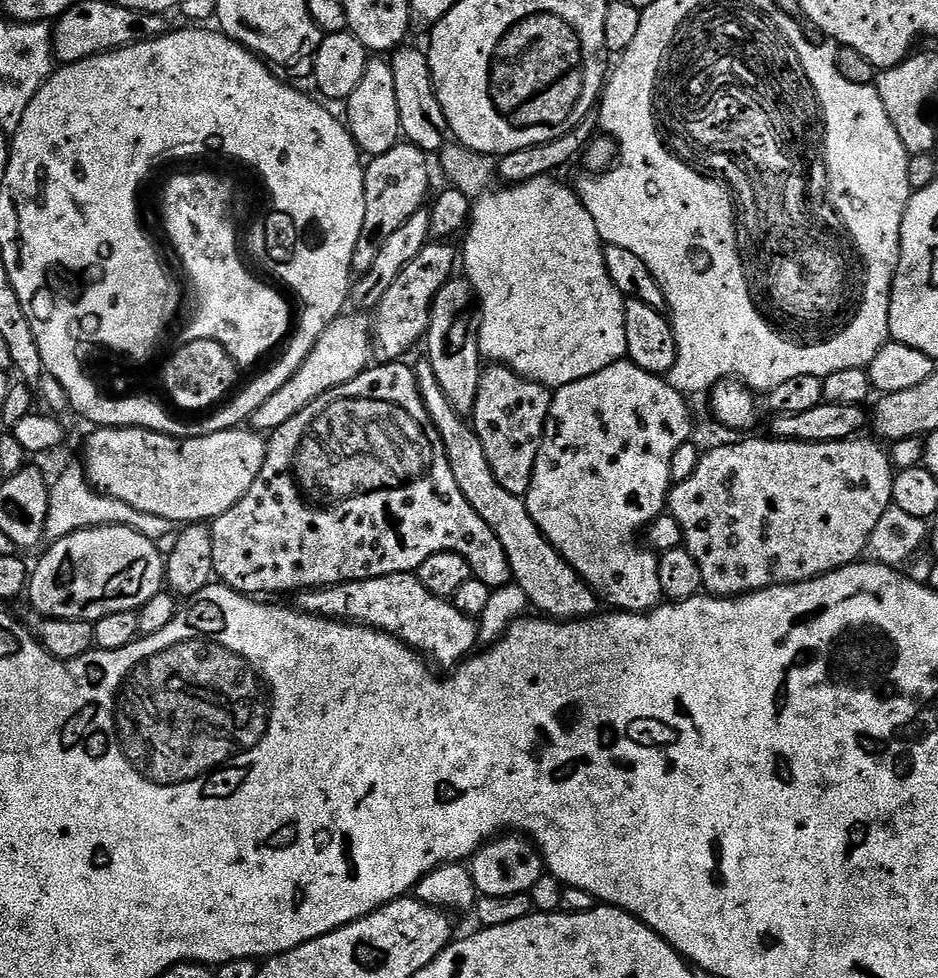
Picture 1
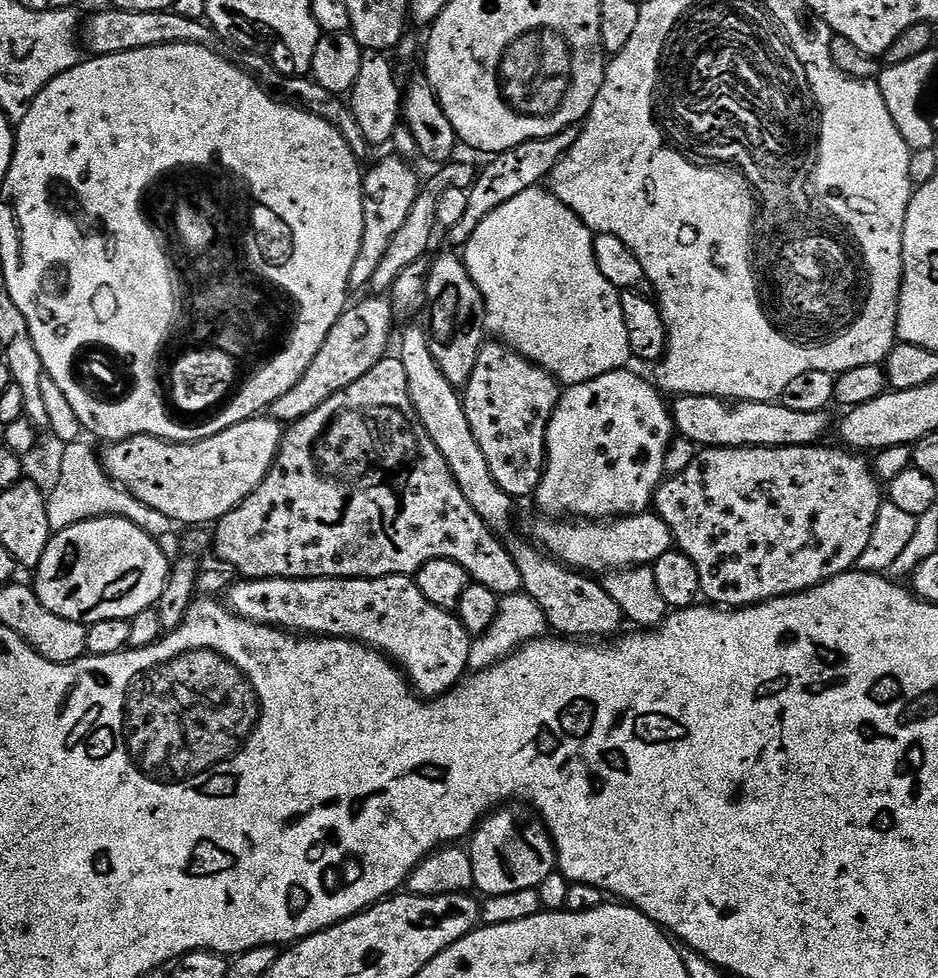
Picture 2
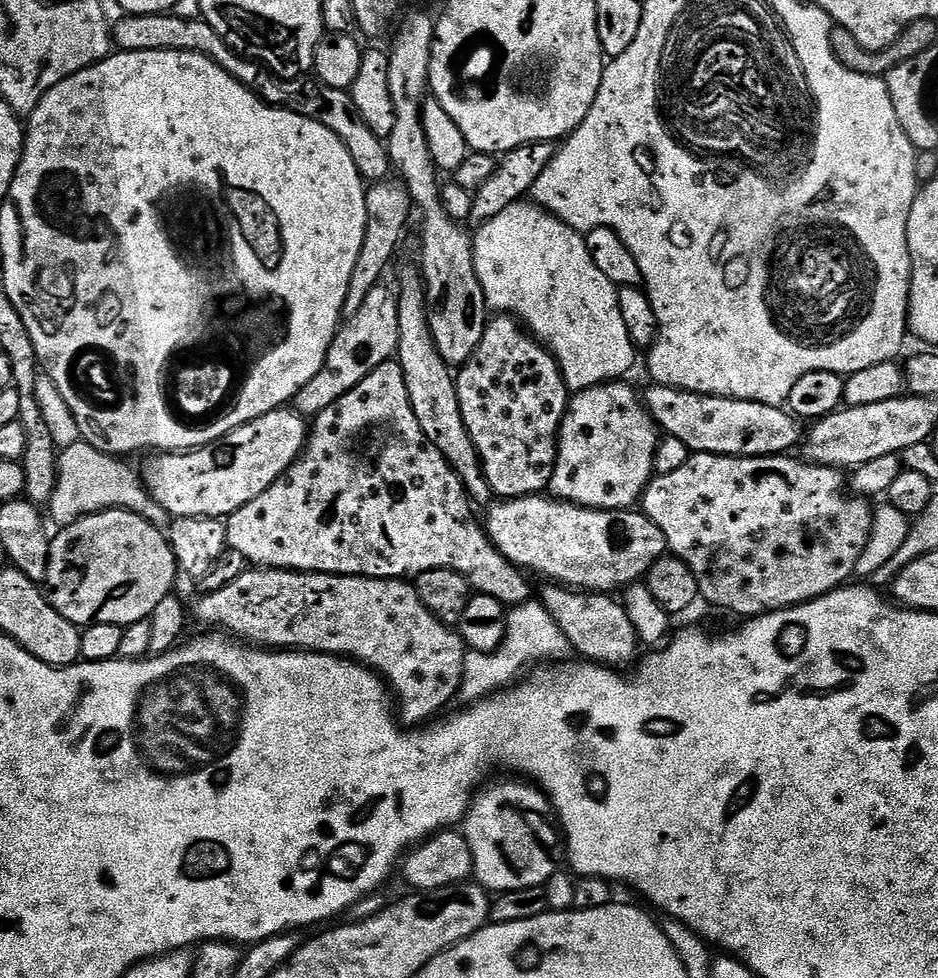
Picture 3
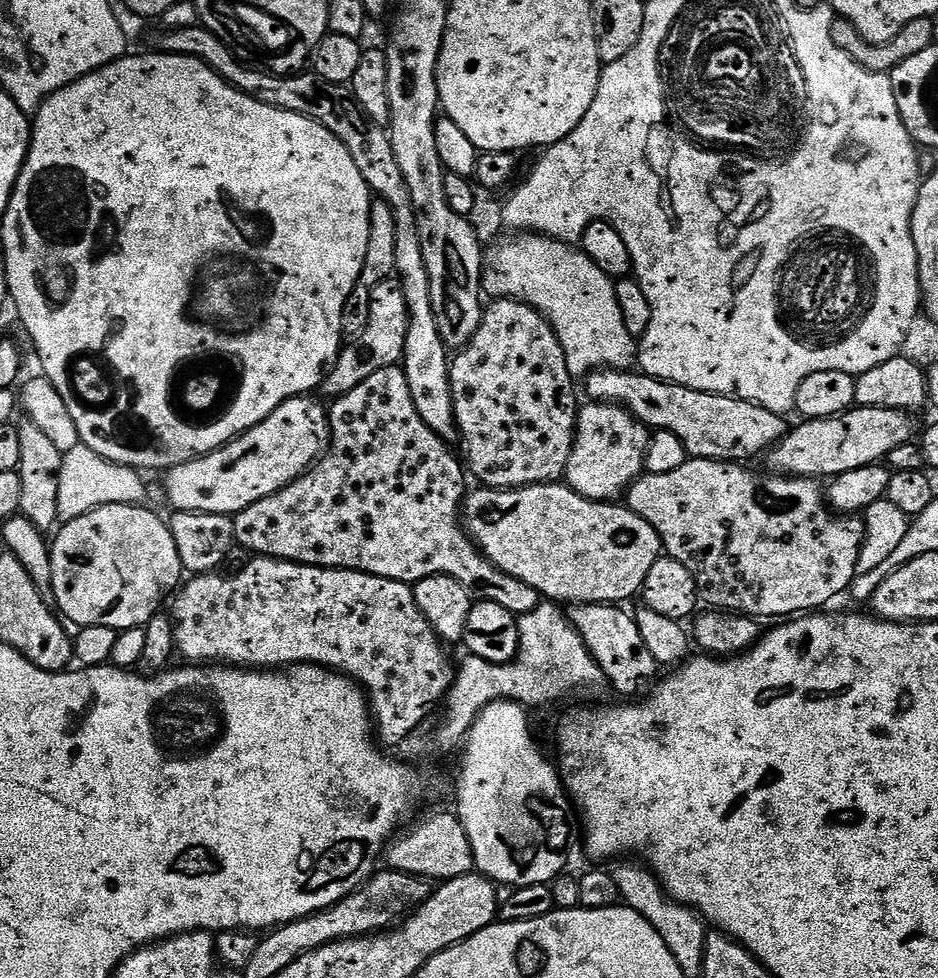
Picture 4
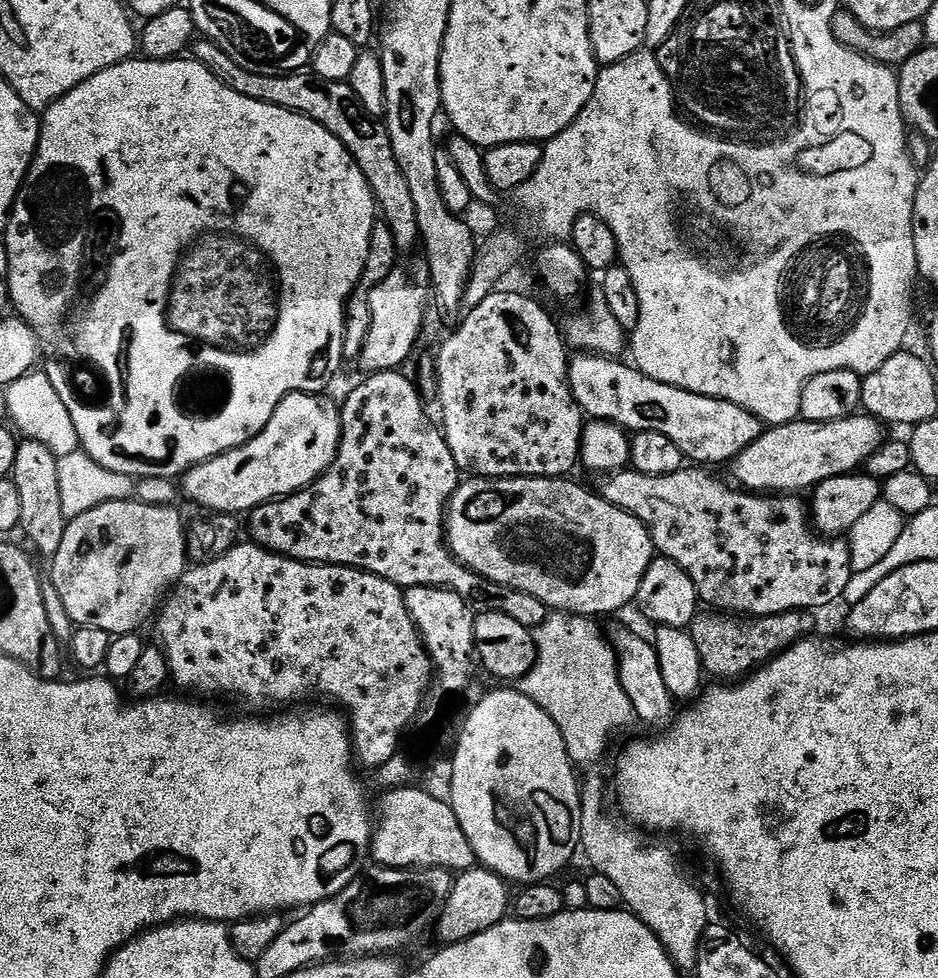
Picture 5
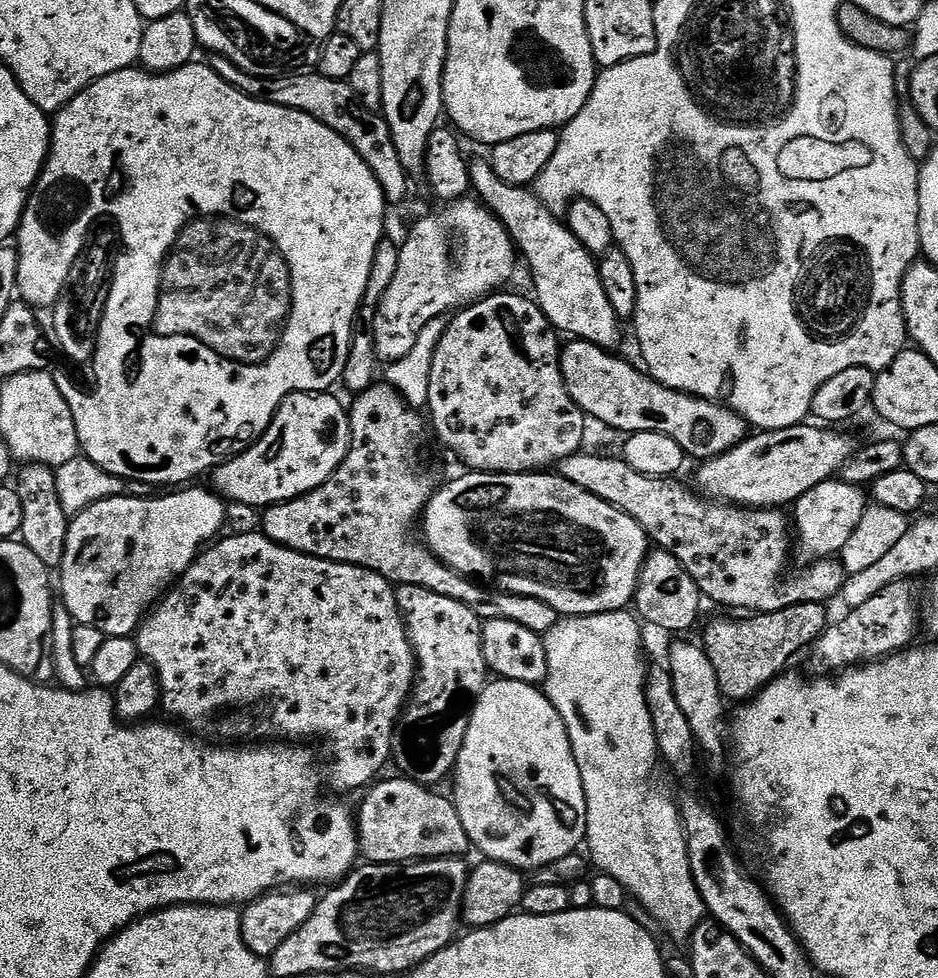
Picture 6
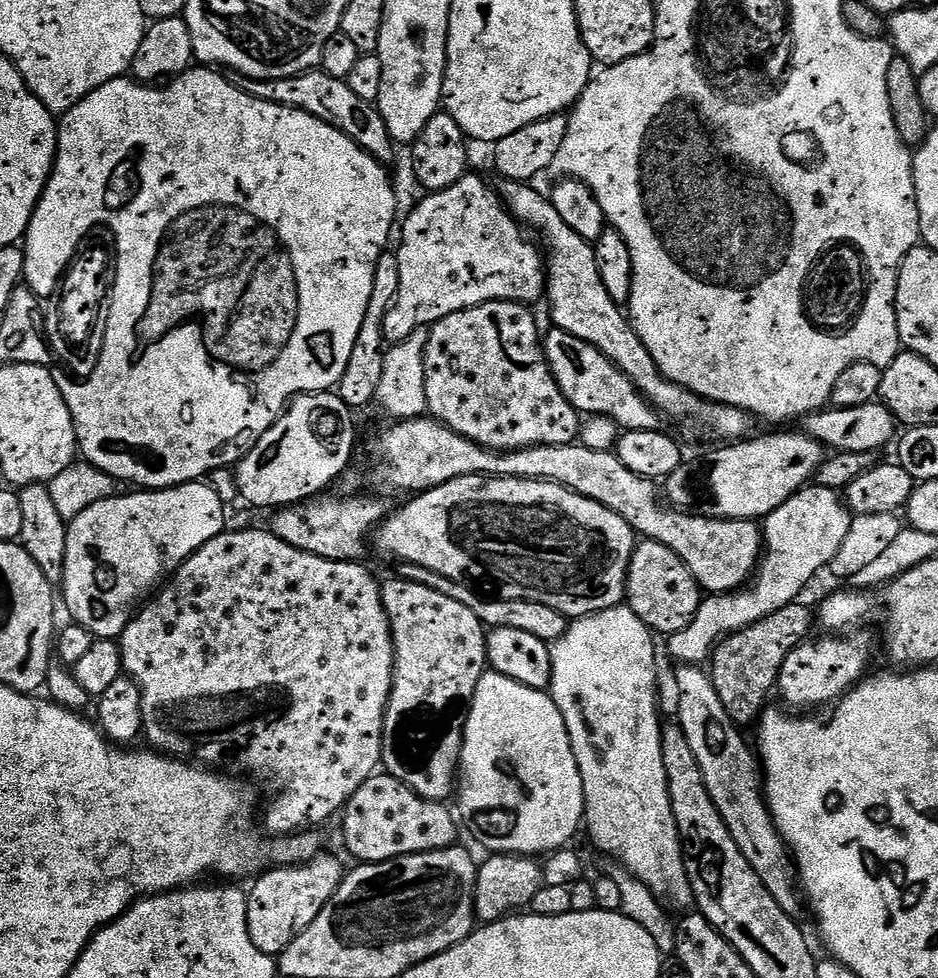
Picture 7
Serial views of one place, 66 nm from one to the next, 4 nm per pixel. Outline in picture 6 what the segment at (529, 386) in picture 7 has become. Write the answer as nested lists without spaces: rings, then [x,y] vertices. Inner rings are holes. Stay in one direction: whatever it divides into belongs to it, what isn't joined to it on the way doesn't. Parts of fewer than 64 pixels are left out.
[[[504,290],[499,294],[489,294],[483,300],[476,301],[466,308],[459,309],[451,317],[449,328],[442,334],[441,341],[438,342],[437,349],[434,350],[433,365],[430,366],[429,378],[429,398],[426,407],[427,415],[430,417],[430,428],[436,431],[436,436],[457,456],[460,460],[468,463],[469,469],[478,472],[535,472],[537,470],[548,470],[553,466],[559,465],[561,460],[570,458],[581,451],[584,440],[584,423],[586,417],[584,411],[570,398],[566,390],[566,382],[562,378],[560,369],[560,349],[561,341],[558,333],[552,324],[542,314],[539,304],[535,299],[524,296],[515,296],[514,293]]]

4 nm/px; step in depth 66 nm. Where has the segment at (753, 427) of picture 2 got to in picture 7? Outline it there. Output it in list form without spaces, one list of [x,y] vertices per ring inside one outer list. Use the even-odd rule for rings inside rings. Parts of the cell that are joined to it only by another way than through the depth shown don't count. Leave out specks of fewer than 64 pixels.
[[[552,326],[543,333],[544,356],[558,382],[558,390],[573,404],[577,412],[589,417],[605,416],[622,430],[657,430],[658,413],[630,382],[630,378],[614,362],[610,362],[590,342],[566,334],[566,330]]]

